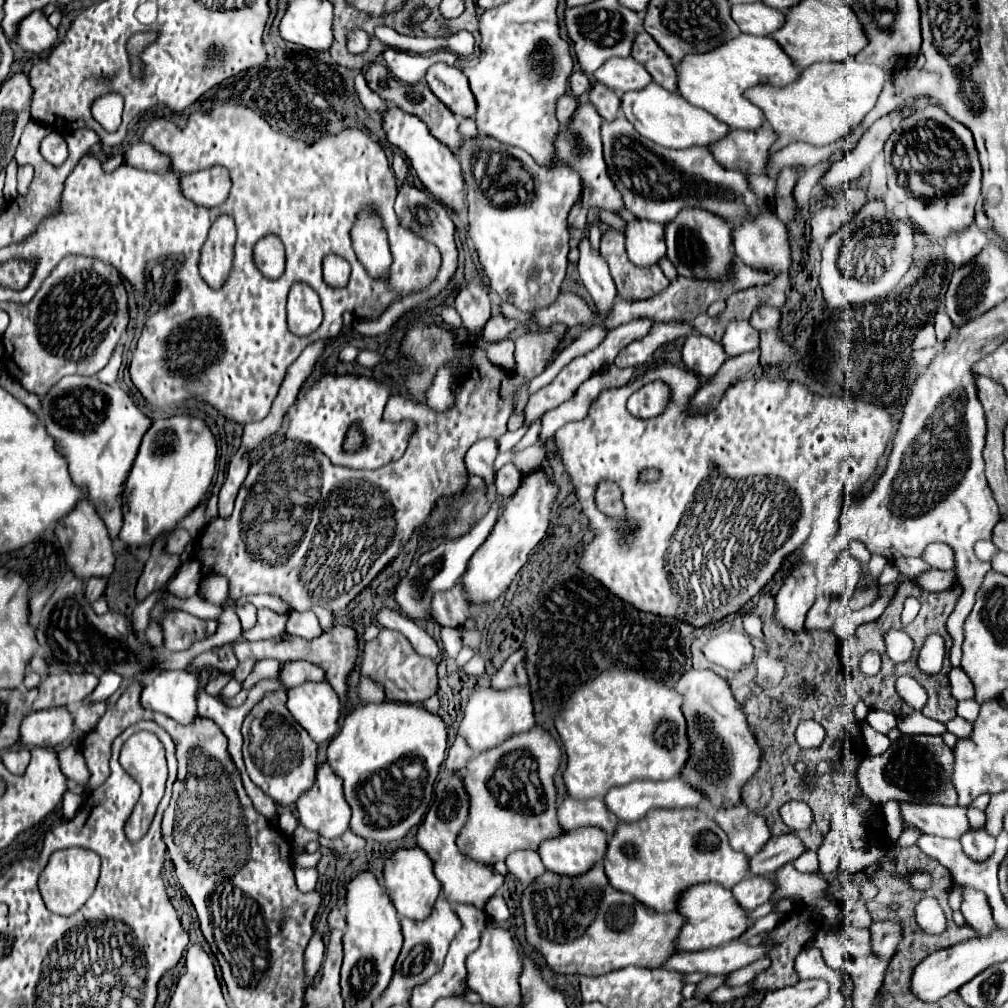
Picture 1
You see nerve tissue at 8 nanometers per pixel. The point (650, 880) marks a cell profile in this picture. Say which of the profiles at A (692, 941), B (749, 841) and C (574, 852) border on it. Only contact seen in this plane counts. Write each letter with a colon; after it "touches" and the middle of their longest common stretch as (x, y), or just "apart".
A: touches (700, 883)
B: touches (727, 838)
C: touches (605, 848)

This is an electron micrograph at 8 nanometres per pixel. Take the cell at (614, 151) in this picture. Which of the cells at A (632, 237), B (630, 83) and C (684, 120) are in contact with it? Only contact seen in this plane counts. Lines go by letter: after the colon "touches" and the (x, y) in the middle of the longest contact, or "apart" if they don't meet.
A: touches (650, 220)
B: apart
C: touches (654, 141)

